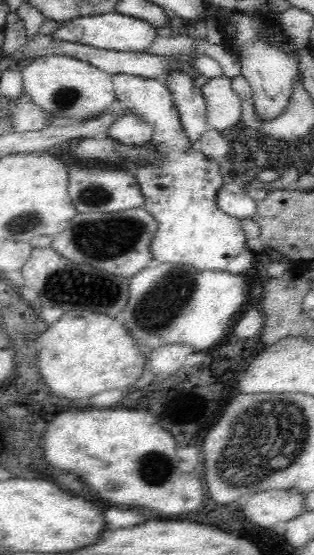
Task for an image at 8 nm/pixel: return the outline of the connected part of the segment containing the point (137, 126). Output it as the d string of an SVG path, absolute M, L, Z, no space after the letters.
M127 111L110 123L105 135L120 144L137 146L146 144L152 139L152 126L140 116Z

